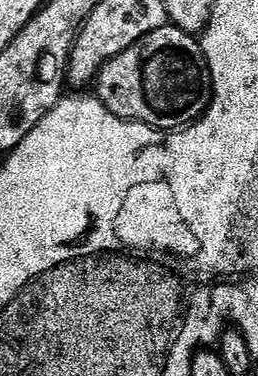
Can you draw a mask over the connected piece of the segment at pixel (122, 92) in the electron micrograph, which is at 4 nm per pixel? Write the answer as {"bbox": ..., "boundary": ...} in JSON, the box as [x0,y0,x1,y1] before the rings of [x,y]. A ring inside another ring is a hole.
{"bbox":[95,22,212,130],"boundary":[[[171,22],[103,64],[95,88],[95,99],[101,100],[110,114],[165,130],[192,124],[212,105],[212,79],[200,41]]]}

